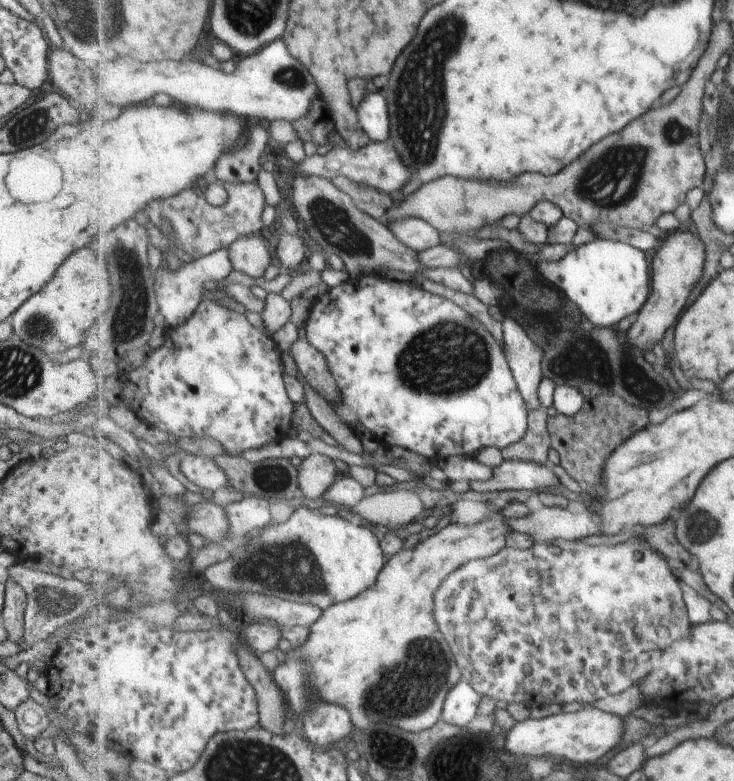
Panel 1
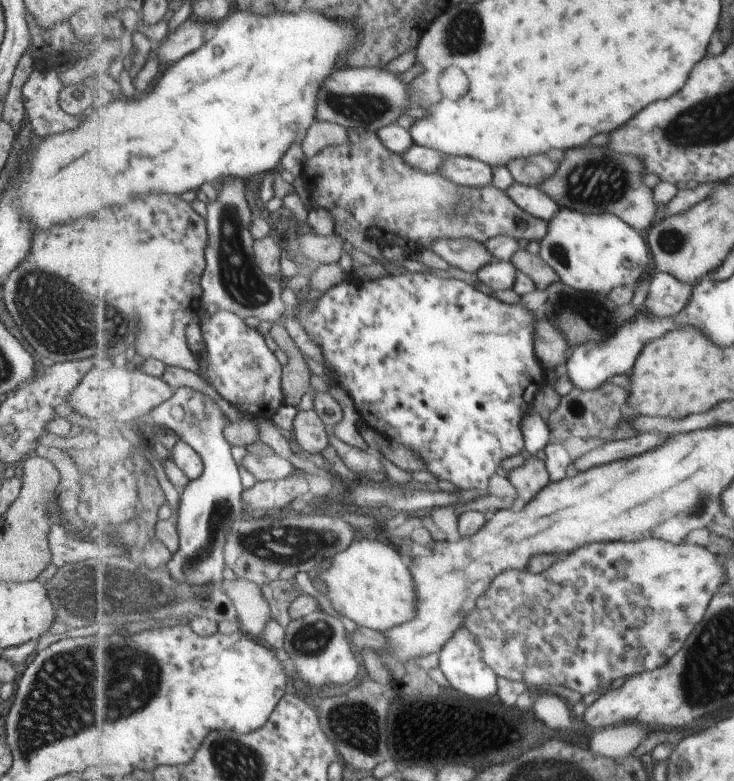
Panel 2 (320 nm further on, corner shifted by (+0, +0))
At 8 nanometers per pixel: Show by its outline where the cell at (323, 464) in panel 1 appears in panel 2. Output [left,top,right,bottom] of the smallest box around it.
[293,408,329,455]

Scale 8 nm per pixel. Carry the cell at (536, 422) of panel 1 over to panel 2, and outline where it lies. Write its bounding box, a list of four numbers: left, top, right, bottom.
[508,455,551,502]

